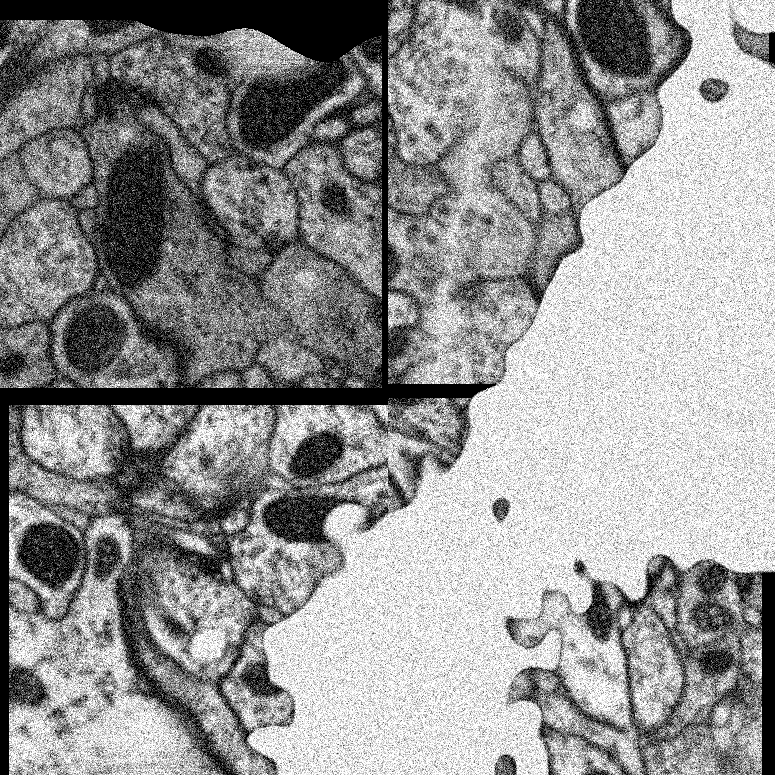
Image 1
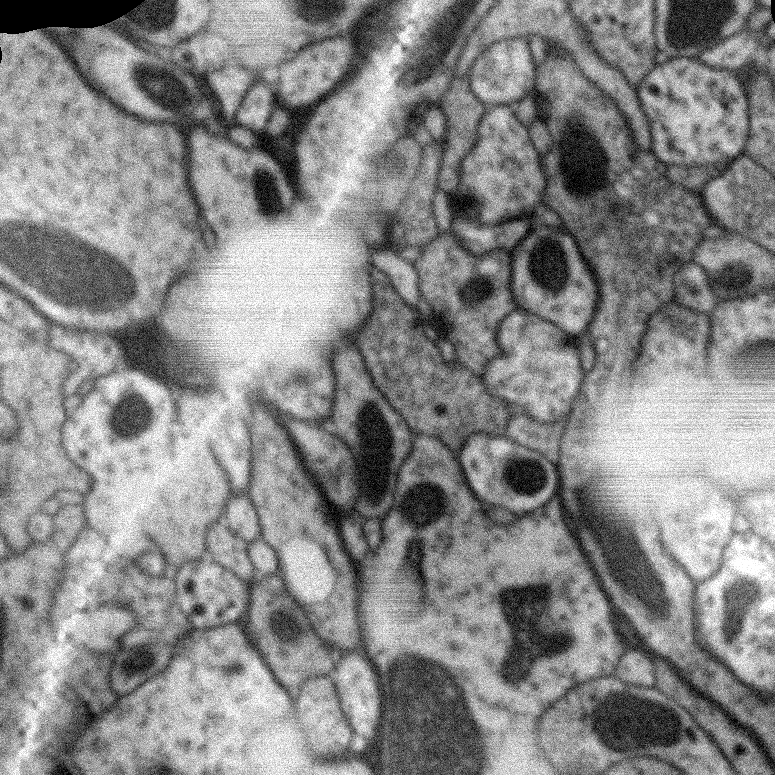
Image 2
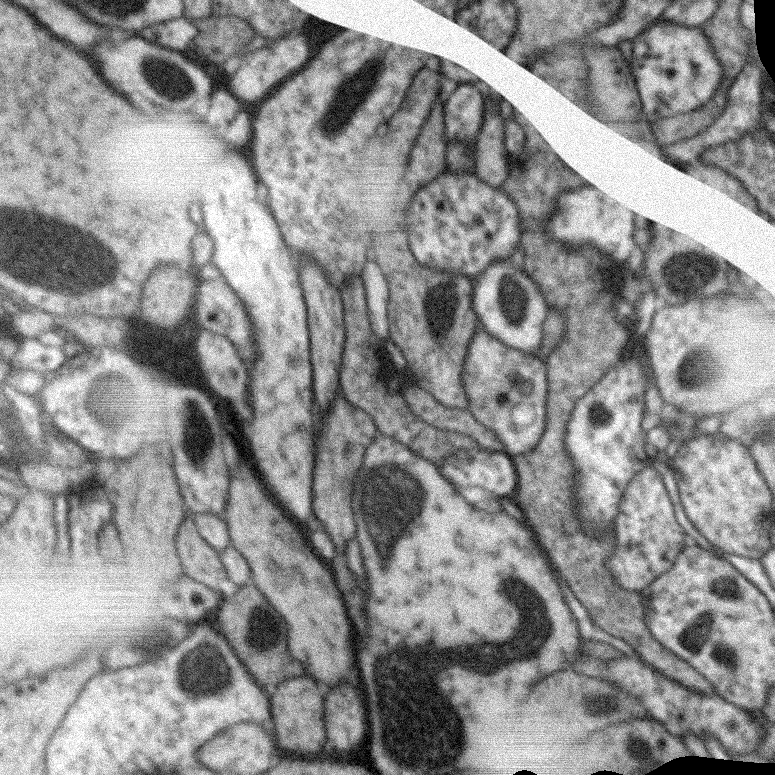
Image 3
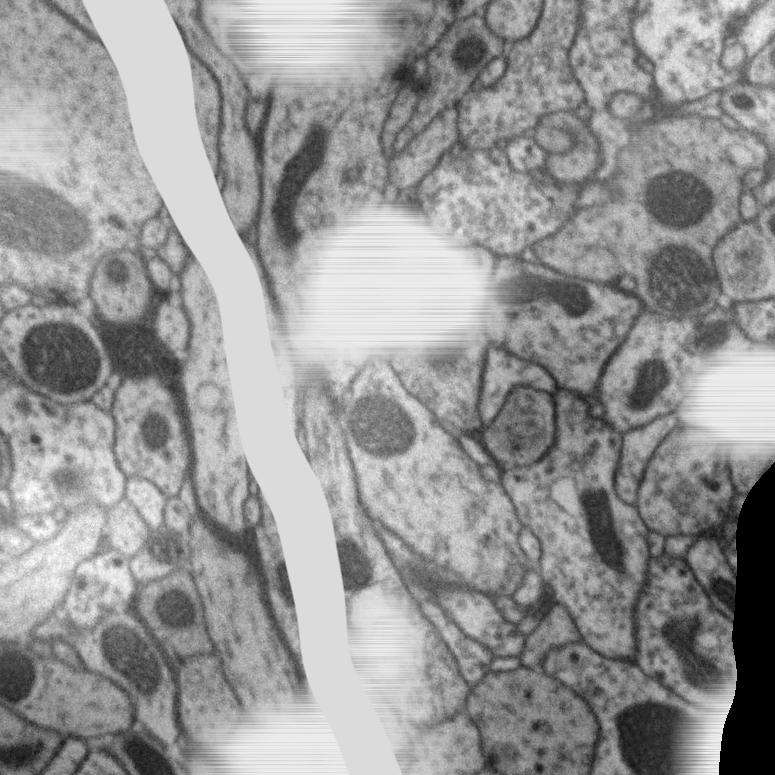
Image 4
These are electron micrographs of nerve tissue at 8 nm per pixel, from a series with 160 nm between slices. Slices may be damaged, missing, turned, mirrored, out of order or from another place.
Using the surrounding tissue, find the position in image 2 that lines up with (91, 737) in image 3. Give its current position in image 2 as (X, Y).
(118, 738)

